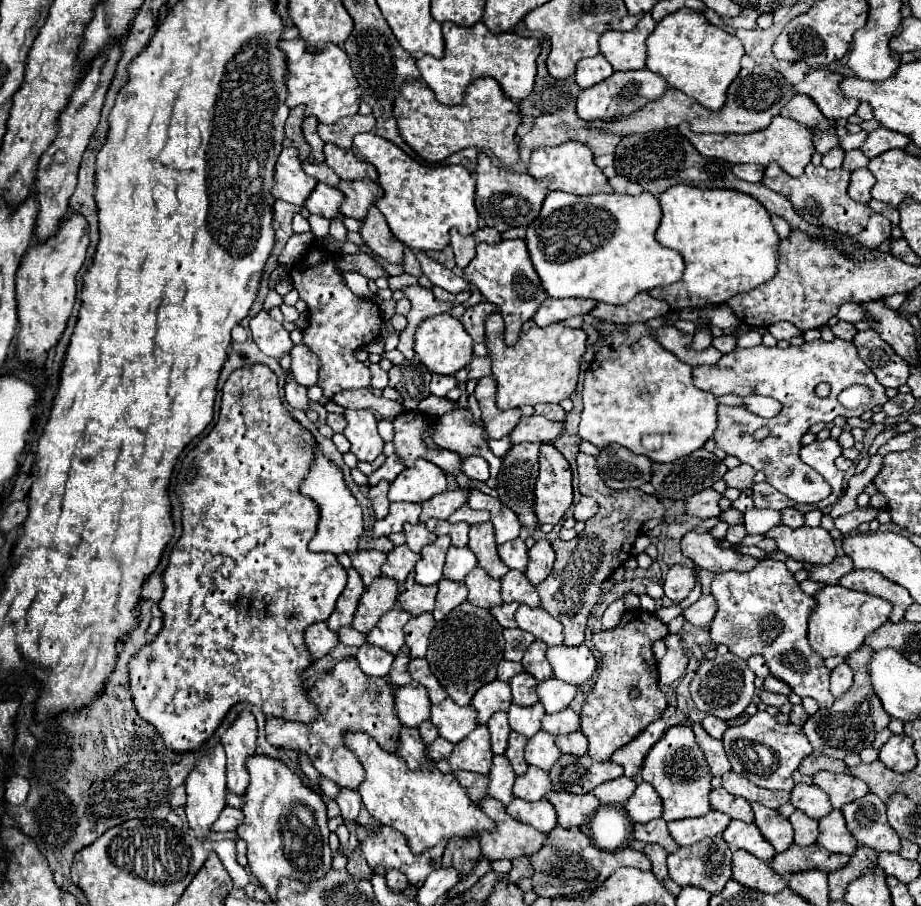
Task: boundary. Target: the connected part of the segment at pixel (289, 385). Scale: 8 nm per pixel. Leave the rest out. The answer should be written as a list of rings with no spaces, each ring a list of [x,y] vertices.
[[[285,372],[285,400],[299,410],[307,410],[309,408],[309,398],[307,398],[307,388],[303,388],[301,384],[297,384],[293,380],[291,372]]]

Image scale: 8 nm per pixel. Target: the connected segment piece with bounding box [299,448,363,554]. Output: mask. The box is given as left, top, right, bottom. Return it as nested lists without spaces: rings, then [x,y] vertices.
[[[315,448],[313,462],[309,468],[309,474],[305,476],[303,484],[299,486],[299,492],[307,498],[311,498],[319,508],[319,522],[317,522],[317,534],[311,538],[309,548],[315,552],[331,552],[331,554],[351,554],[357,552],[357,540],[363,532],[363,518],[361,518],[361,506],[351,494],[351,490],[345,486],[343,472],[337,468],[323,452],[321,448]]]

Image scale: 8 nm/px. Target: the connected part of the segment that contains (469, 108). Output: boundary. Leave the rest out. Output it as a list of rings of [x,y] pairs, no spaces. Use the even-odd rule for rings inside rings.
[[[479,78],[467,86],[463,104],[445,106],[435,100],[435,94],[421,80],[407,80],[393,100],[393,116],[401,138],[427,162],[441,162],[449,154],[463,148],[489,148],[505,166],[519,160],[515,142],[517,126],[521,124],[519,106],[503,96],[499,84],[491,78]]]

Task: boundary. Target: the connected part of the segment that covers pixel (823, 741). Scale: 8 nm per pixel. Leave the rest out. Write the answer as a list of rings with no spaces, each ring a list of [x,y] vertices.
[[[863,644],[859,650],[855,650],[845,658],[845,662],[853,662],[853,672],[855,672],[853,688],[847,694],[843,694],[839,700],[835,700],[835,704],[829,710],[817,712],[803,724],[803,730],[815,752],[825,754],[829,758],[843,760],[847,754],[859,754],[865,746],[873,742],[879,730],[887,728],[891,718],[887,716],[887,712],[883,712],[883,706],[879,704],[879,698],[875,696],[875,692],[871,692],[871,684],[867,684],[865,666],[867,666],[867,660],[871,658],[871,652],[873,650],[867,648],[867,644]]]

